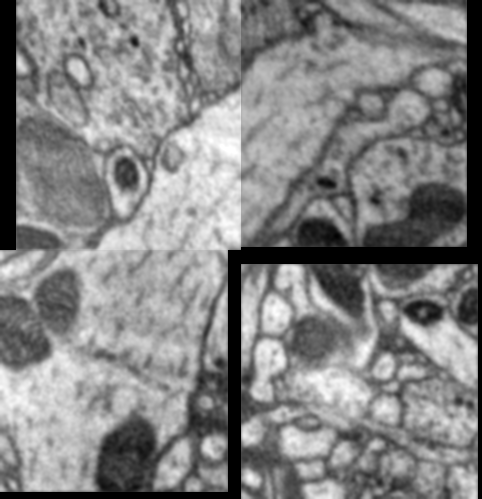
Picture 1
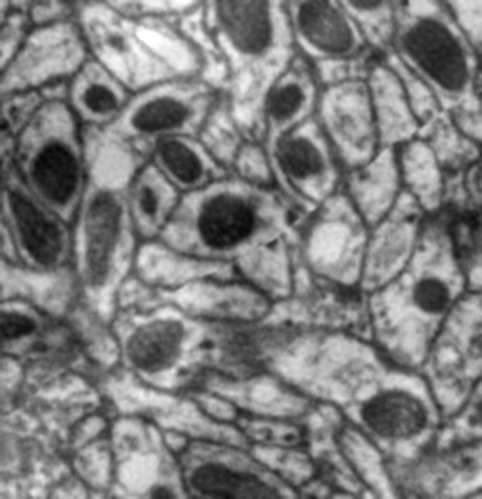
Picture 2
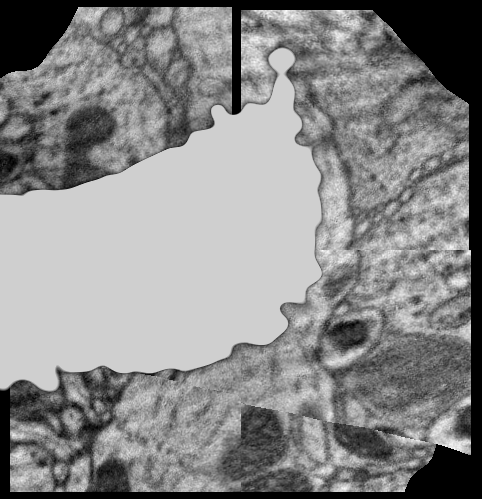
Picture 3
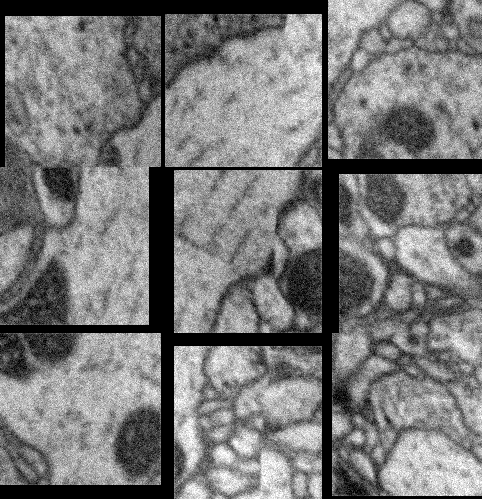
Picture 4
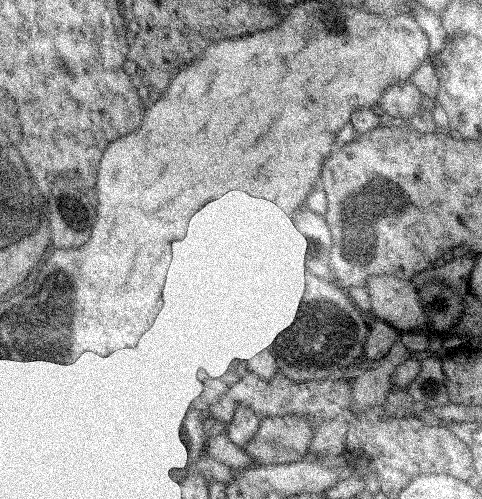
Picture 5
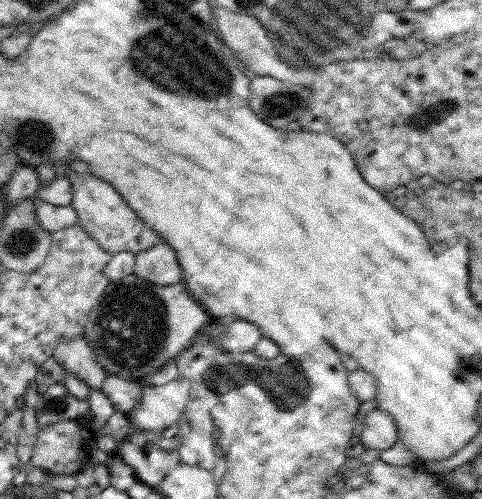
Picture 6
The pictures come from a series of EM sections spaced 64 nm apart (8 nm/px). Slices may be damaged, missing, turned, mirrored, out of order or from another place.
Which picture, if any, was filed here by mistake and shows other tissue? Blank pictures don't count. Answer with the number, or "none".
2

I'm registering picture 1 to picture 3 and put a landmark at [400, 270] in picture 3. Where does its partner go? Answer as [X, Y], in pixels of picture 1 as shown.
[131, 108]

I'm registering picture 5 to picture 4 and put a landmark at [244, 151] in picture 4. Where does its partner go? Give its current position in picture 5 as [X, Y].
[245, 154]

